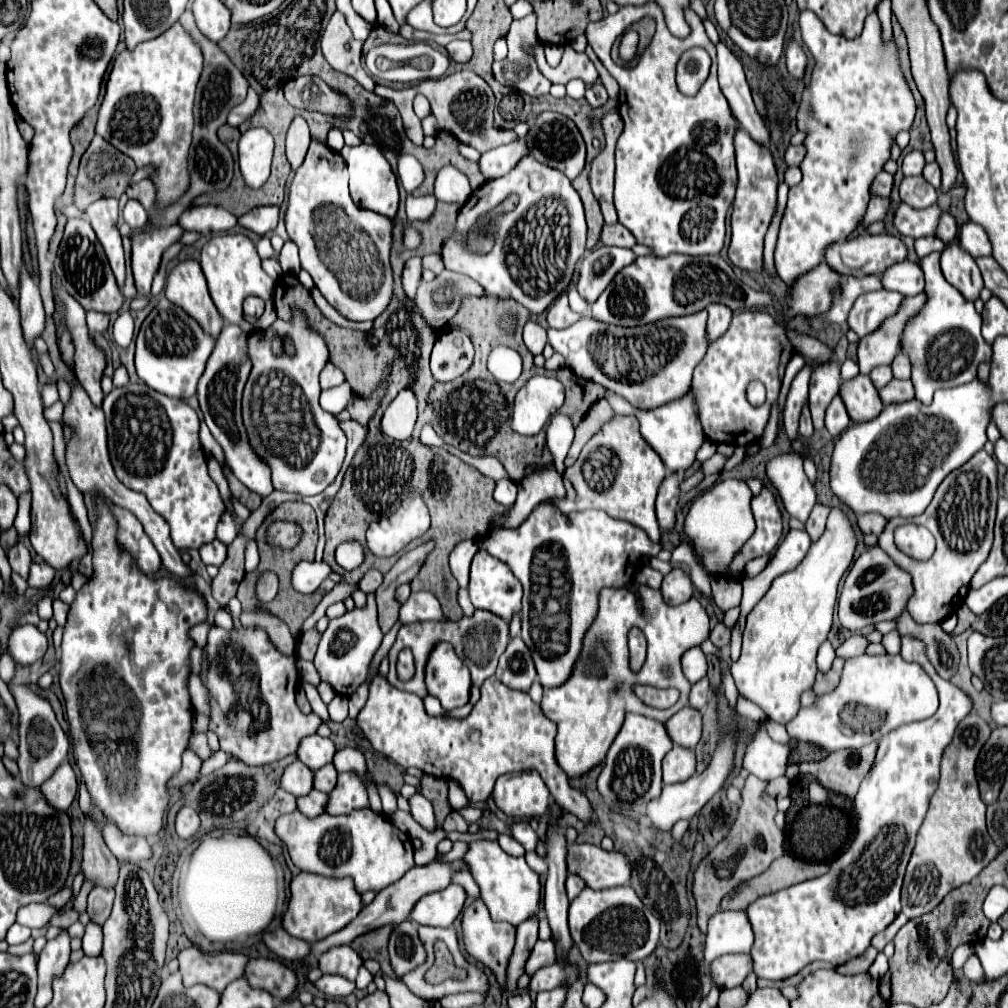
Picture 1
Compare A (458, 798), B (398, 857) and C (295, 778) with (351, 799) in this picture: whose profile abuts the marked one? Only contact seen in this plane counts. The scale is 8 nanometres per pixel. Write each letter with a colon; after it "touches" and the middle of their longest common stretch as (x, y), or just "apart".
A: apart
B: touches (345, 814)
C: apart

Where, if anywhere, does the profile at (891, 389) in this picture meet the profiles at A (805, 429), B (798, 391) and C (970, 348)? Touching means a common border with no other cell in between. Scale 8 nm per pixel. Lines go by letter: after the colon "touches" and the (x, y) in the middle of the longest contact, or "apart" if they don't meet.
A: apart
B: apart
C: touches (913, 387)

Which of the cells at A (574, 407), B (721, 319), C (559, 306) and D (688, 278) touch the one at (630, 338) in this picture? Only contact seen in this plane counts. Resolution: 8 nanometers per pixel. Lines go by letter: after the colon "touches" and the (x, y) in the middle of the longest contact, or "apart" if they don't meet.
A: touches (578, 376)
B: touches (705, 328)
C: touches (565, 327)
D: touches (642, 324)

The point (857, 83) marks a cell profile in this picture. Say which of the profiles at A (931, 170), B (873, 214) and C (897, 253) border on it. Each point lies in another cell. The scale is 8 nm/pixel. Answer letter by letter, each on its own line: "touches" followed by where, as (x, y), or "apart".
A: apart
B: touches (865, 212)
C: touches (834, 242)

